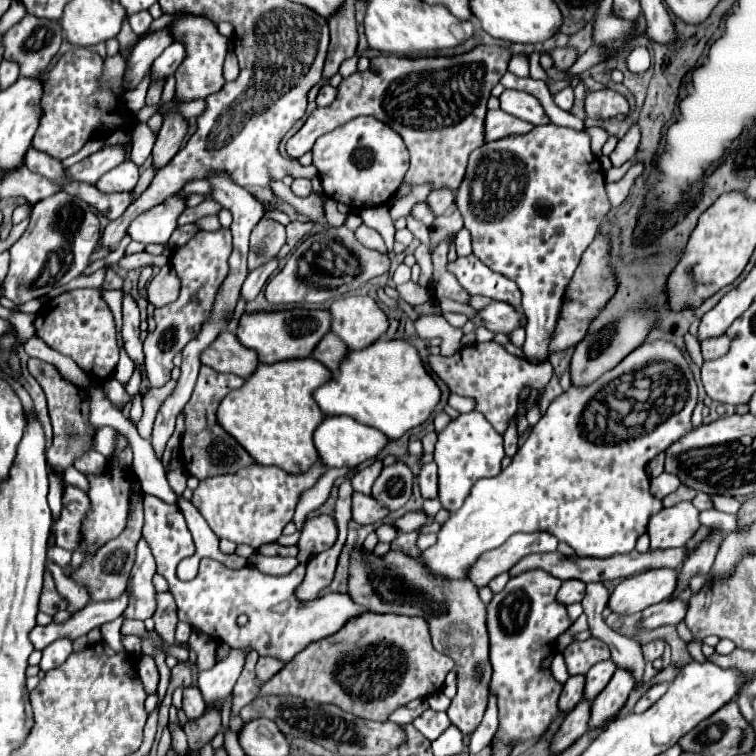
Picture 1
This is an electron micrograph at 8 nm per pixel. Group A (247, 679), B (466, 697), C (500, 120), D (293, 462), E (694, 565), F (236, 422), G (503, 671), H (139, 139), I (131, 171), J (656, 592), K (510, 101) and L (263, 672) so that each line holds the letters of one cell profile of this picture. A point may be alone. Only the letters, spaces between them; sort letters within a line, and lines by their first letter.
A
B
C
D F
E
G
H
I
J
K
L

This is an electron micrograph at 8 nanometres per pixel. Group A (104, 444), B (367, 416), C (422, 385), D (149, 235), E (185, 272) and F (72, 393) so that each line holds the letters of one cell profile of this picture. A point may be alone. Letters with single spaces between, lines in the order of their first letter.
A
B C
D
E
F

